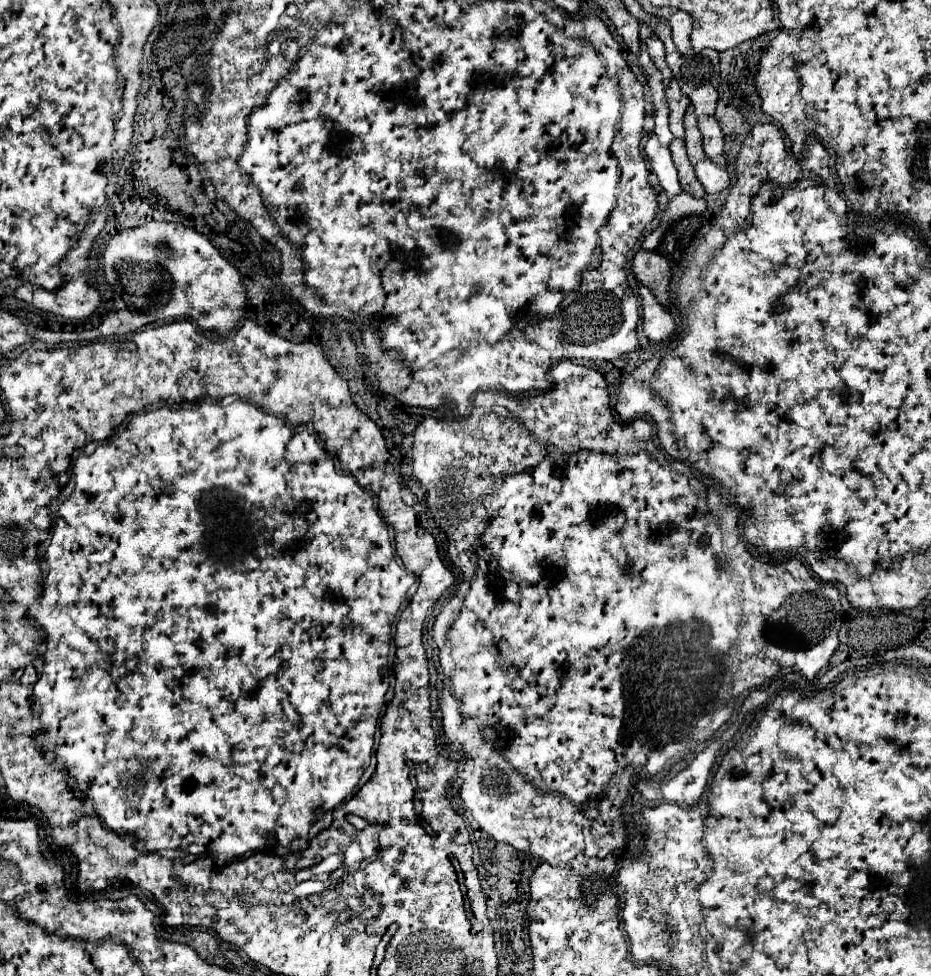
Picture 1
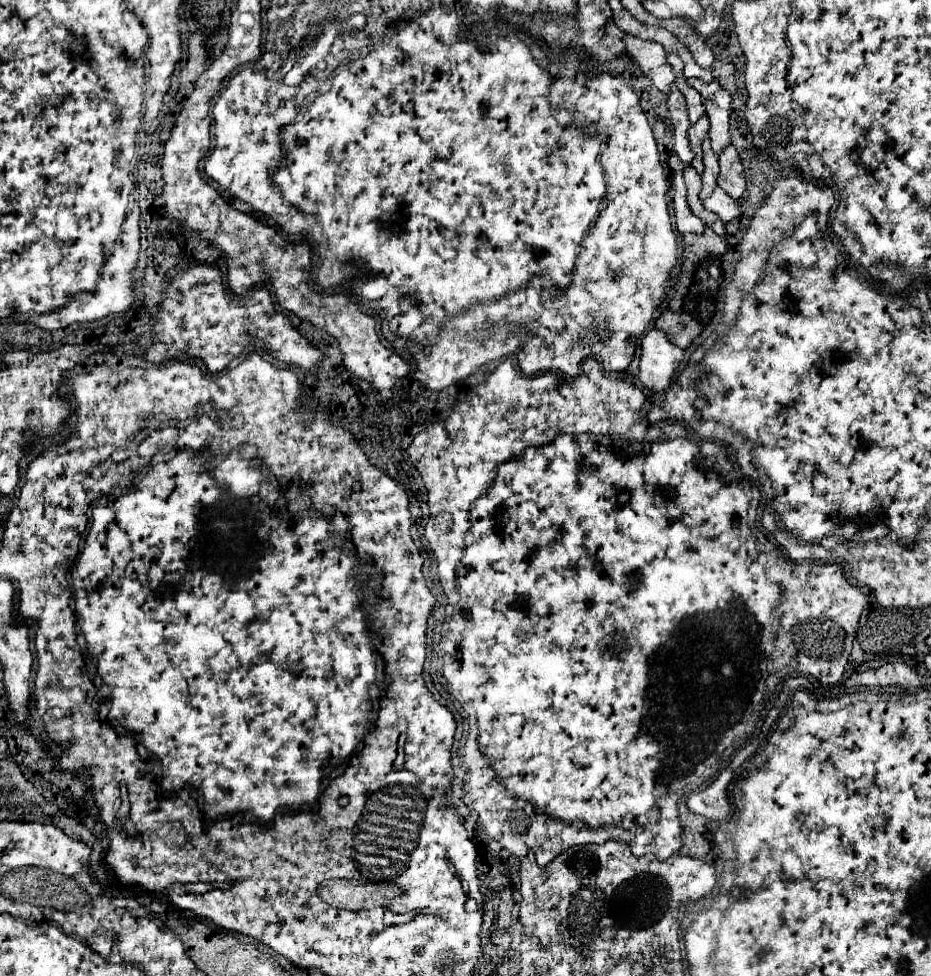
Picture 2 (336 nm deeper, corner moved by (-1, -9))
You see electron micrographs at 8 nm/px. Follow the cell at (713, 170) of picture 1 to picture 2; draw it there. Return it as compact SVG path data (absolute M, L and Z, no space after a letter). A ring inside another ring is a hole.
M719 187L711 193L711 197L703 205L705 205L705 209L713 211L715 215L719 215L719 219L723 223L729 223L729 221L733 221L733 219L739 217L739 205L737 205L737 201L731 199L727 193L723 193L723 189L719 189Z

